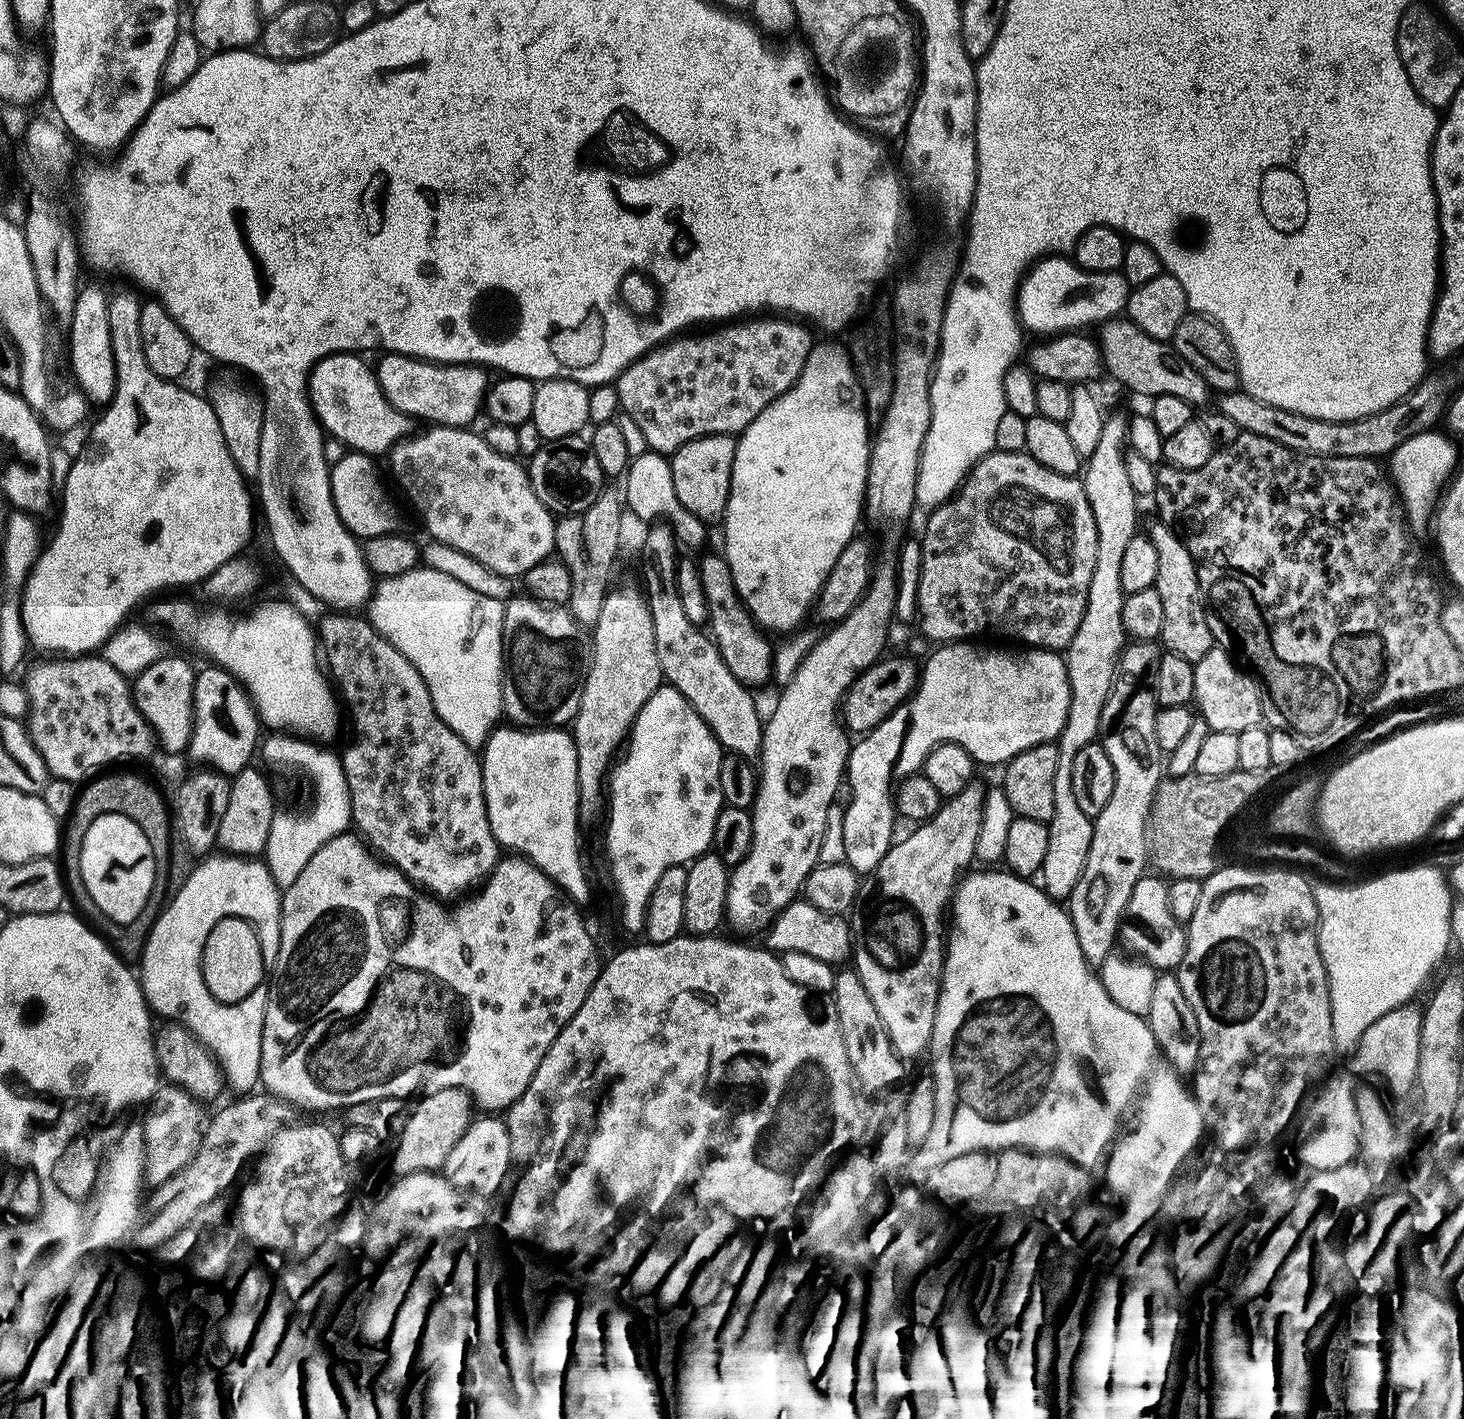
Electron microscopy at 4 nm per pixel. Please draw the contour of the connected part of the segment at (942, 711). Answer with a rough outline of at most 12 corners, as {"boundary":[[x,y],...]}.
{"boundary":[[946,644],[888,724],[977,765],[1059,741],[1063,655]]}

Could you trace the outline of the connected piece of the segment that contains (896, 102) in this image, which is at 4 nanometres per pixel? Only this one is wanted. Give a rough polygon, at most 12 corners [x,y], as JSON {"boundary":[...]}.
{"boundary":[[865,18],[823,79],[841,113],[905,135],[921,83],[911,19]]}

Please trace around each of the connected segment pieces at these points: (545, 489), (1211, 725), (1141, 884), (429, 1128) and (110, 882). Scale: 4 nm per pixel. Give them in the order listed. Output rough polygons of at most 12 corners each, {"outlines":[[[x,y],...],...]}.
{"outlines":[[[579,434],[544,442],[527,465],[557,518],[601,503],[604,464]],[[1231,653],[1196,664],[1209,731],[1240,735],[1265,721],[1259,685]],[[1145,875],[1134,886],[1122,932],[1143,963],[1179,969],[1185,925],[1170,910],[1169,885]],[[469,1092],[347,1109],[353,1129],[396,1140],[408,1178],[443,1173],[474,1123]],[[118,814],[98,818],[80,855],[101,917],[146,910],[156,863],[146,834]]]}

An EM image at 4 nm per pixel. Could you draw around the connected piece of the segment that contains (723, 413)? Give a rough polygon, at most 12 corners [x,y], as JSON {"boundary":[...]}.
{"boundary":[[799,319],[669,340],[616,379],[667,458],[739,437],[802,378]]}

